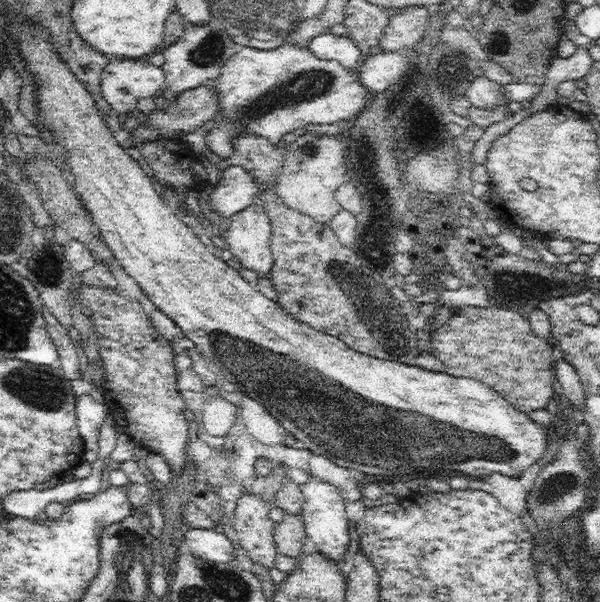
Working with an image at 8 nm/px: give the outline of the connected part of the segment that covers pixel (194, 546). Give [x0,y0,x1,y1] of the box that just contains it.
[184,528,234,563]

